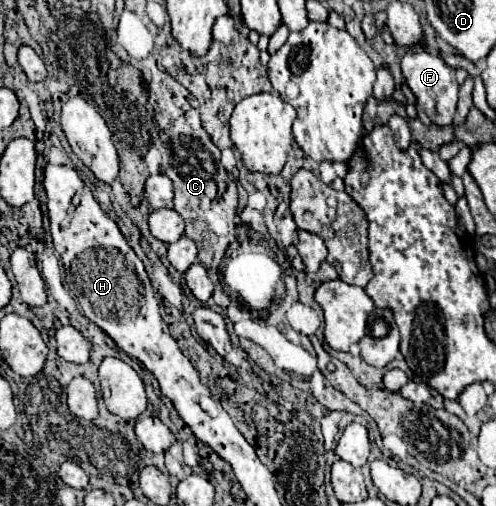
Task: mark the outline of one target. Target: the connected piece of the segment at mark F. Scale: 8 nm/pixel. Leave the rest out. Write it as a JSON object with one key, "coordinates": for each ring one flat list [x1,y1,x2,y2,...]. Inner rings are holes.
{"coordinates":[[429,51,405,53,405,57,401,61,401,69,403,69,403,77,405,77,409,89,413,91,417,101,423,105,429,119,435,125,451,125,455,119,457,101,459,101,459,87,461,87,455,77,455,69,449,67,441,55,433,55]]}

